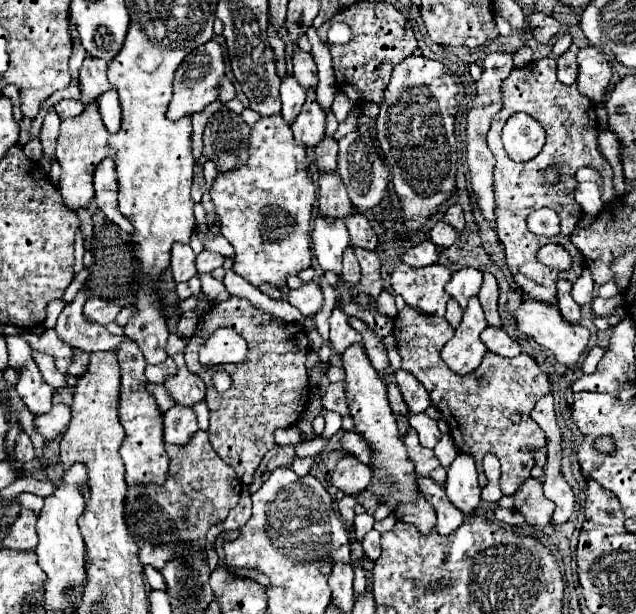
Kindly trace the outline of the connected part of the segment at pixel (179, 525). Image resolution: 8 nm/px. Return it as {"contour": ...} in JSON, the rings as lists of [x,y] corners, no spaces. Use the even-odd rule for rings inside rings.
{"contour":[[[198,430],[192,444],[186,448],[166,444],[166,452],[170,456],[166,482],[160,488],[152,484],[146,490],[130,486],[126,500],[126,520],[140,548],[140,562],[154,566],[156,570],[164,568],[164,564],[174,556],[186,554],[190,544],[204,548],[208,528],[226,520],[228,512],[238,504],[244,488],[234,468],[216,456],[210,446],[208,432],[204,430]]]}

